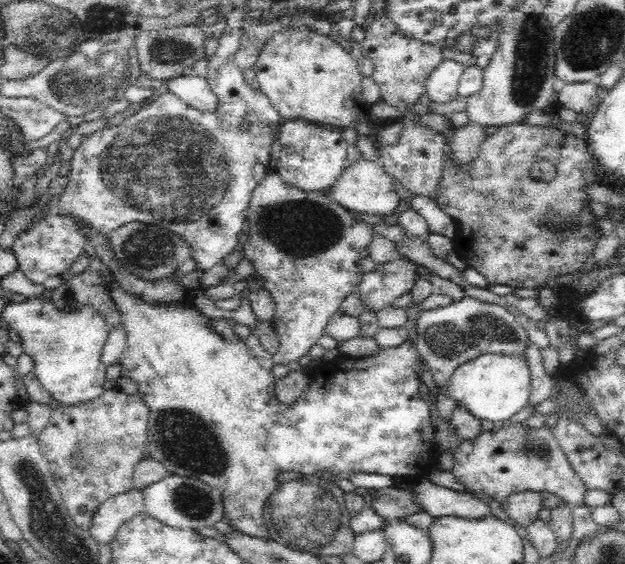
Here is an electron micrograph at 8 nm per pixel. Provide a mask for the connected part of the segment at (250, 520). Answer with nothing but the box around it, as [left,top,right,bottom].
[100,270,282,539]

